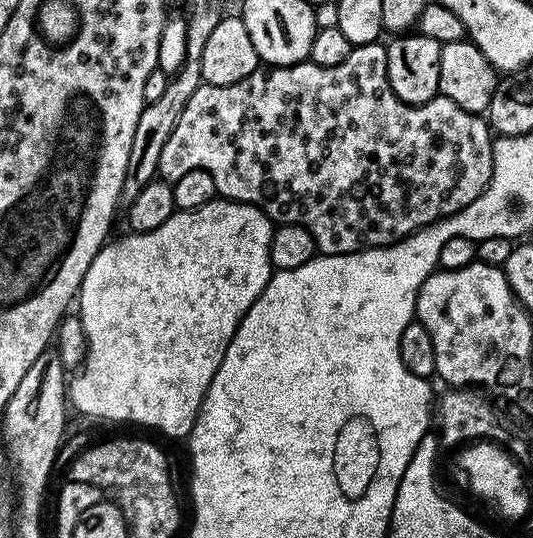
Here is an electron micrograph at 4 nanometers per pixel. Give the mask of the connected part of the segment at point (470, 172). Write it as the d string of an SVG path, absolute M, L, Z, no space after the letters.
M380 41L355 46L343 60L343 64L320 66L308 60L294 66L262 65L251 76L226 86L197 87L197 91L187 100L183 116L175 124L163 153L159 156L158 175L172 184L192 170L206 170L213 174L215 188L222 199L231 202L247 202L259 206L274 223L287 226L302 226L311 232L317 242L317 249L323 254L353 254L357 250L370 250L373 246L392 246L393 243L414 234L423 226L429 226L438 218L446 218L471 204L487 188L493 171L493 140L488 121L482 115L472 114L459 104L440 96L422 106L409 106L395 96L387 77L387 49Z

